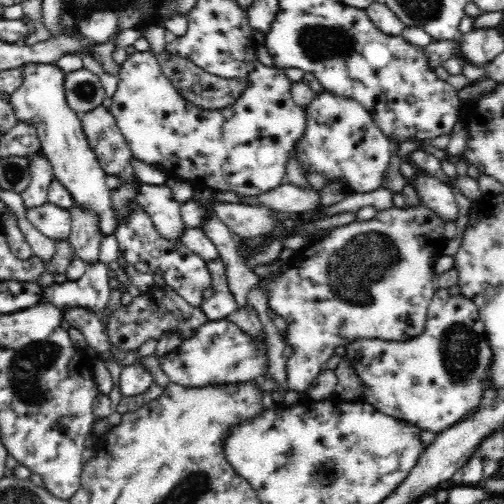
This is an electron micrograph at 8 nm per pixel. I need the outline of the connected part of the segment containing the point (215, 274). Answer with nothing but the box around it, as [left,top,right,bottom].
[200,258,238,321]

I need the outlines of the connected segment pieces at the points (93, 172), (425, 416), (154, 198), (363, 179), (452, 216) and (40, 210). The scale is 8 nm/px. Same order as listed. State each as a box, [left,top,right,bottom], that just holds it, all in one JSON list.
[[9,63,118,237],[345,289,493,434],[135,184,185,242],[296,92,390,193],[406,172,460,223],[26,202,71,241]]

